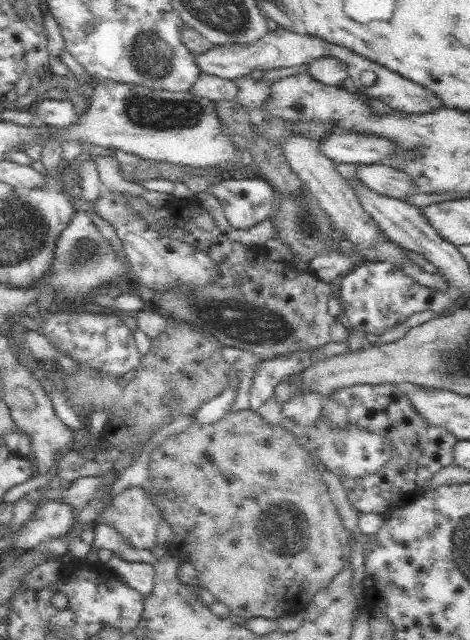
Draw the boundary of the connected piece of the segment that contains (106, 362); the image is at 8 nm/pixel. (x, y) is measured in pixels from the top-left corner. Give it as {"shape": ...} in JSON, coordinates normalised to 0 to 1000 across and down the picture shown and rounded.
{"shape":[[[87,488],[91,498],[89,519],[115,541],[134,544],[147,556],[172,563],[179,569],[194,569],[217,581],[236,588],[262,588],[268,581],[281,581],[298,569],[298,550],[289,542],[289,531],[281,516],[260,503],[251,491],[172,489],[147,491]]]}

